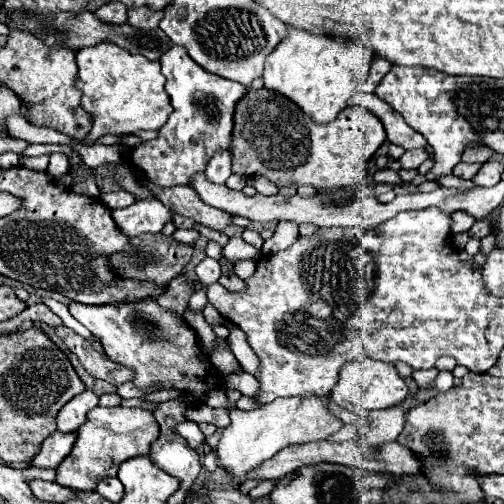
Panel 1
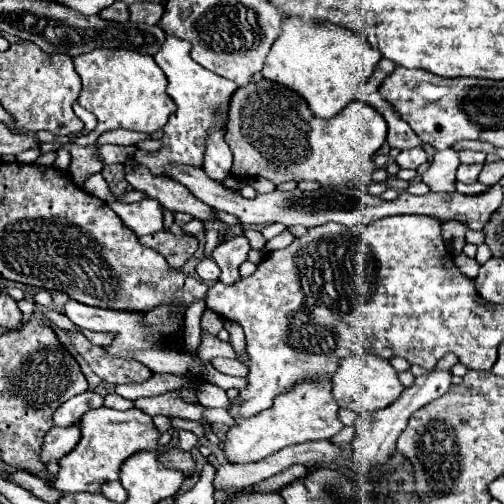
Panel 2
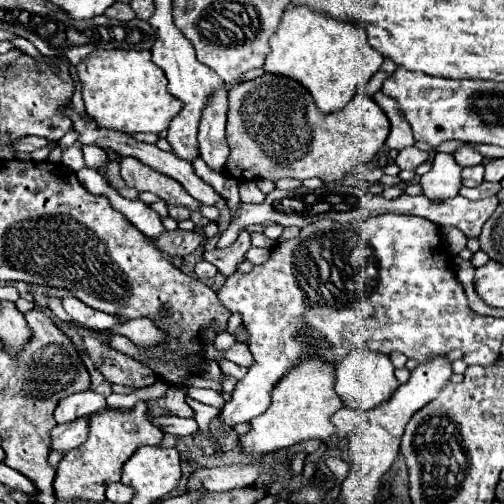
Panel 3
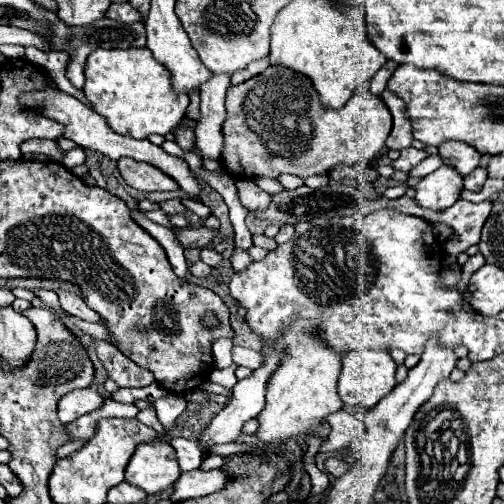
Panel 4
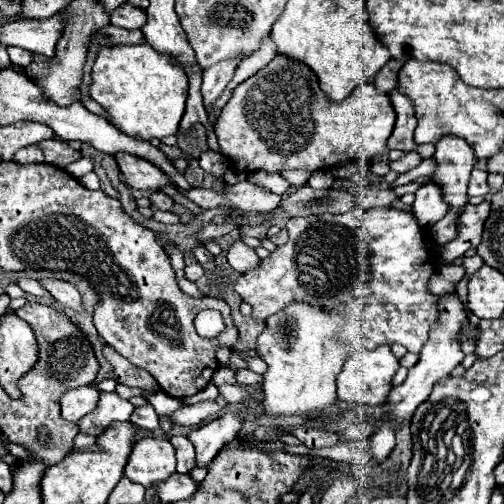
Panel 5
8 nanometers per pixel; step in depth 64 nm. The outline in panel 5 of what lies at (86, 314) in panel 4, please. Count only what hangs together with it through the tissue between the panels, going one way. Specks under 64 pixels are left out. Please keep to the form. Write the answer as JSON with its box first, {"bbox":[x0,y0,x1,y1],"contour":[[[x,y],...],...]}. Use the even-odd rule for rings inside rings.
{"bbox":[40,278,82,310],"contour":[[[54,278],[40,280],[40,284],[54,296],[54,300],[60,306],[66,306],[66,308],[72,308],[72,310],[78,310],[80,308],[82,300],[80,300],[80,294],[78,294],[76,284],[64,282],[64,280],[54,280]]]}

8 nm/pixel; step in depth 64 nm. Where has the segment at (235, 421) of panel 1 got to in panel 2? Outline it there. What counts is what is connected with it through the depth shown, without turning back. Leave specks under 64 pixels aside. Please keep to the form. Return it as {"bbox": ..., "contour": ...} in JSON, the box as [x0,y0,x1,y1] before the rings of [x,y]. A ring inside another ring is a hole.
{"bbox":[224,380,342,464],"contour":[[[302,380],[284,394],[278,394],[270,410],[264,410],[248,420],[236,420],[236,426],[232,426],[226,436],[224,454],[228,462],[248,464],[248,462],[258,462],[270,456],[272,452],[278,452],[292,444],[320,440],[320,438],[328,440],[342,430],[342,424],[338,420],[338,410],[340,406],[332,396],[332,382]]]}

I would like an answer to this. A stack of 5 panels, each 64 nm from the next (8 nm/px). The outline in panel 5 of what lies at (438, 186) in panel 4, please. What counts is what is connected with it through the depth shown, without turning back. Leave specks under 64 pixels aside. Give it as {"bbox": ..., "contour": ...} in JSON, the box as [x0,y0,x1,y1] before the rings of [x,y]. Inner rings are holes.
{"bbox":[412,182,448,228],"contour":[[[428,182],[426,186],[422,186],[416,192],[416,200],[412,204],[412,214],[422,228],[430,228],[446,212],[448,212],[448,206],[444,204],[442,196],[438,194],[438,188],[432,182]]]}

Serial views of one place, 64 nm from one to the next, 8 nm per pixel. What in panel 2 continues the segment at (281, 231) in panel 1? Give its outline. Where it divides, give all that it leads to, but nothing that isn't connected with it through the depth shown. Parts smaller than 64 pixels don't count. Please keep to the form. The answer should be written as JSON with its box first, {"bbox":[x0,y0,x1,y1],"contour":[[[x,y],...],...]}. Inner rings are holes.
{"bbox":[266,227,294,252],"contour":[[[286,227],[284,232],[277,235],[271,240],[268,240],[268,244],[266,244],[266,250],[268,252],[272,252],[272,250],[280,250],[280,248],[286,248],[290,242],[294,240],[294,236],[290,234],[290,229]]]}

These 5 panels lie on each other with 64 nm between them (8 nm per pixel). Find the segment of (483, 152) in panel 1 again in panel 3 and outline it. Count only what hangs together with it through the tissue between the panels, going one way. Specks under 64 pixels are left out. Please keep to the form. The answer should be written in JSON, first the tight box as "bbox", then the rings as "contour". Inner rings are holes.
{"bbox":[452,146,484,168],"contour":[[[458,146],[458,148],[452,152],[452,156],[454,156],[454,160],[456,160],[462,168],[482,164],[482,160],[484,160],[484,156],[482,156],[478,150],[470,148],[470,146]]]}

